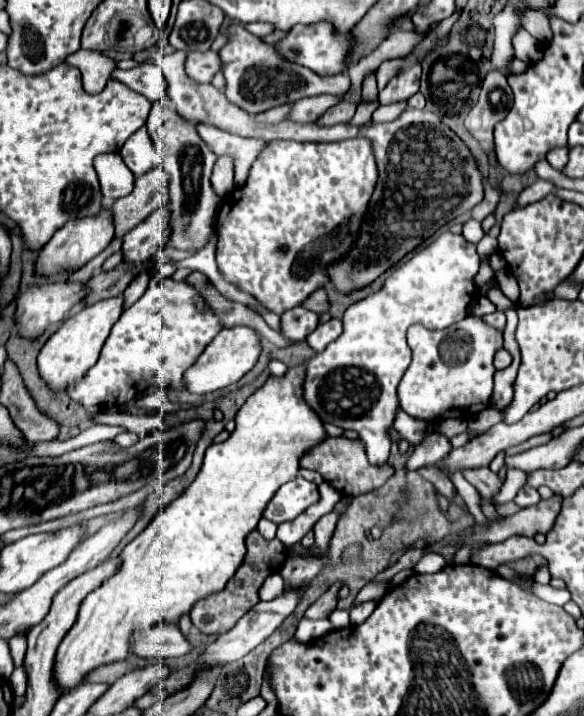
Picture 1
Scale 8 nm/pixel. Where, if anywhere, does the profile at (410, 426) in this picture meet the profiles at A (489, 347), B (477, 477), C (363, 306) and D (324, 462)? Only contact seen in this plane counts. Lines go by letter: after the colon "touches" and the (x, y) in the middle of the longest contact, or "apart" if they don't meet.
A: touches (415, 417)
B: apart
C: touches (395, 417)
D: apart

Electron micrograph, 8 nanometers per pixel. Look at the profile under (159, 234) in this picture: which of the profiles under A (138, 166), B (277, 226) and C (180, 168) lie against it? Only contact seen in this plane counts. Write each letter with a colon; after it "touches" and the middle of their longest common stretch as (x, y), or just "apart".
A: apart
B: apart
C: touches (170, 222)

